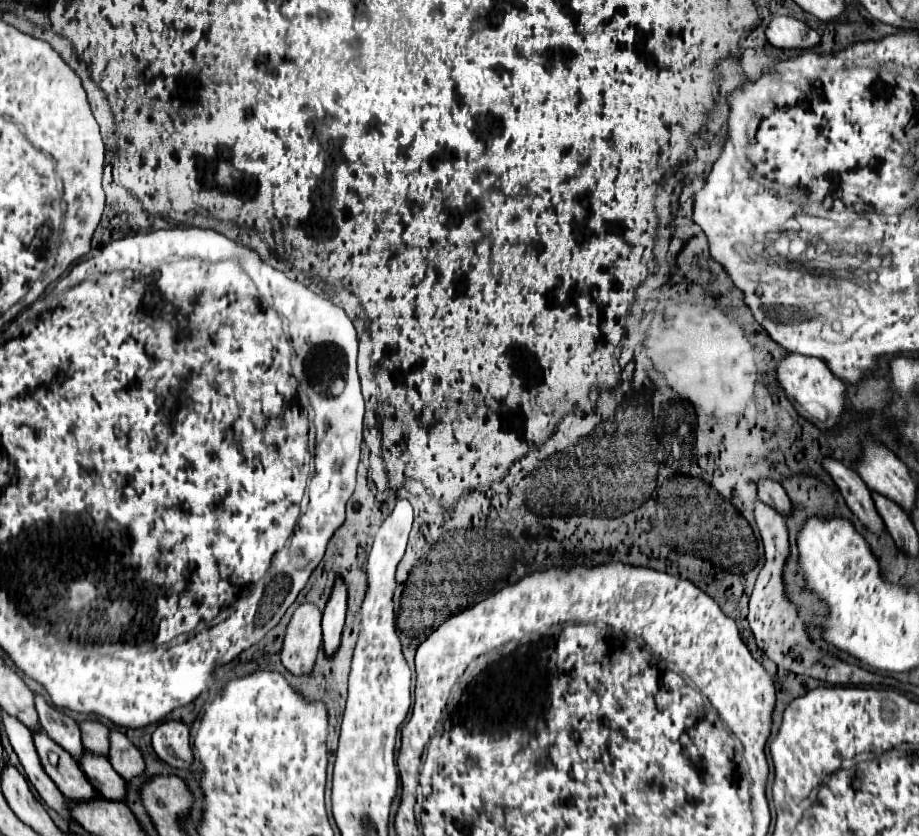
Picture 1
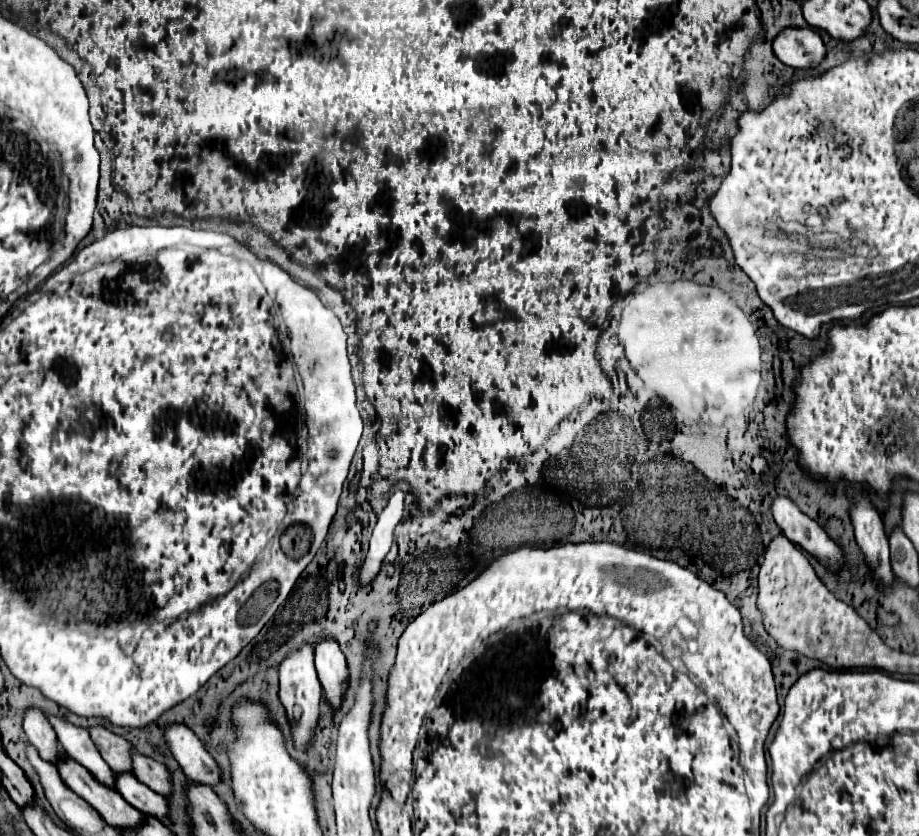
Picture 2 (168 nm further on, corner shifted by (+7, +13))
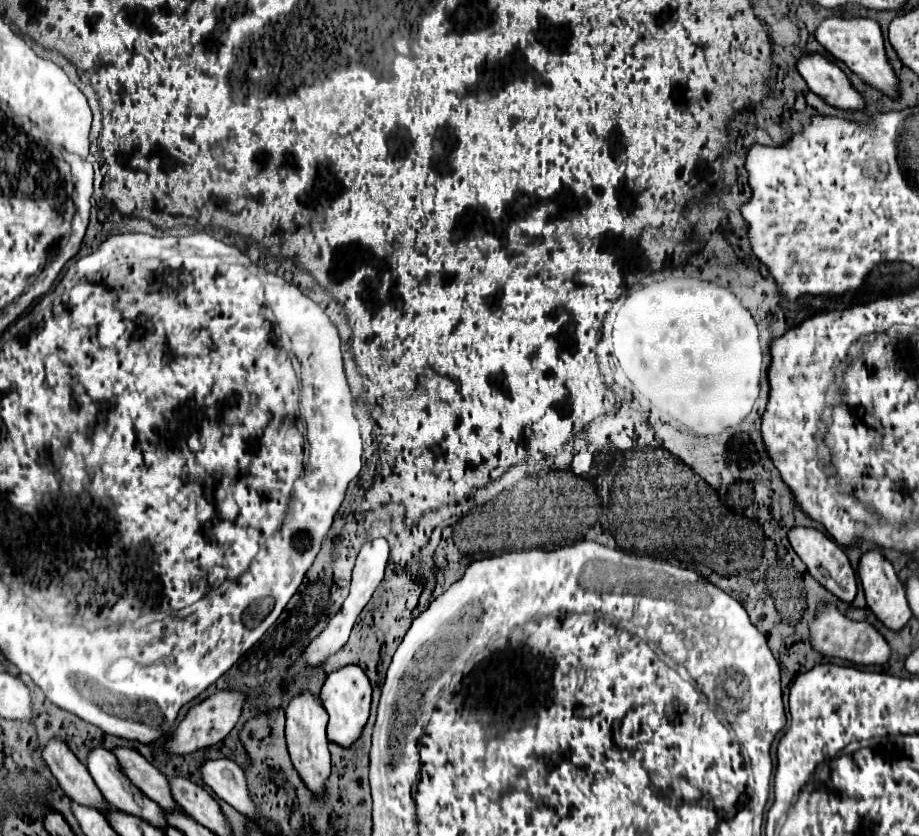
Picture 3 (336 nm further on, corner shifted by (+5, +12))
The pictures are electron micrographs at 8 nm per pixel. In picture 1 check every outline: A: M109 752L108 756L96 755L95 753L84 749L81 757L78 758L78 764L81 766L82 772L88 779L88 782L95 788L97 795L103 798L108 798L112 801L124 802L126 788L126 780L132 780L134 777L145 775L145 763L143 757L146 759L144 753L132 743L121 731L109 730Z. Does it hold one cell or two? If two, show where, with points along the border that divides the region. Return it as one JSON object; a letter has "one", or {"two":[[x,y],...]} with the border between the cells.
{"A":{"two":[[108,756],[107,760],[110,765],[125,780]]}}

